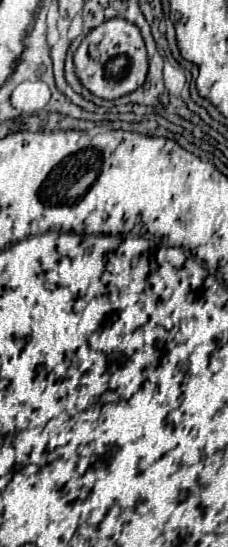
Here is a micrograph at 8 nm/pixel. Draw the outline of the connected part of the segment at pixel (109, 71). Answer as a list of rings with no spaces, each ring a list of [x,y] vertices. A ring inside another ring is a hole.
[[[111,18],[93,28],[79,44],[73,56],[75,74],[81,84],[95,96],[115,100],[137,90],[147,76],[147,52],[145,42],[135,24],[123,18]]]

